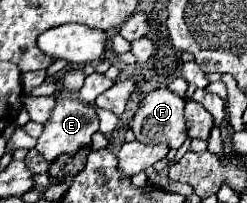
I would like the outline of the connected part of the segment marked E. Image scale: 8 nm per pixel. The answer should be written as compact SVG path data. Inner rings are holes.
M63 98L57 100L35 148L47 162L53 162L57 156L75 154L81 146L89 144L97 130L99 118L93 104Z

